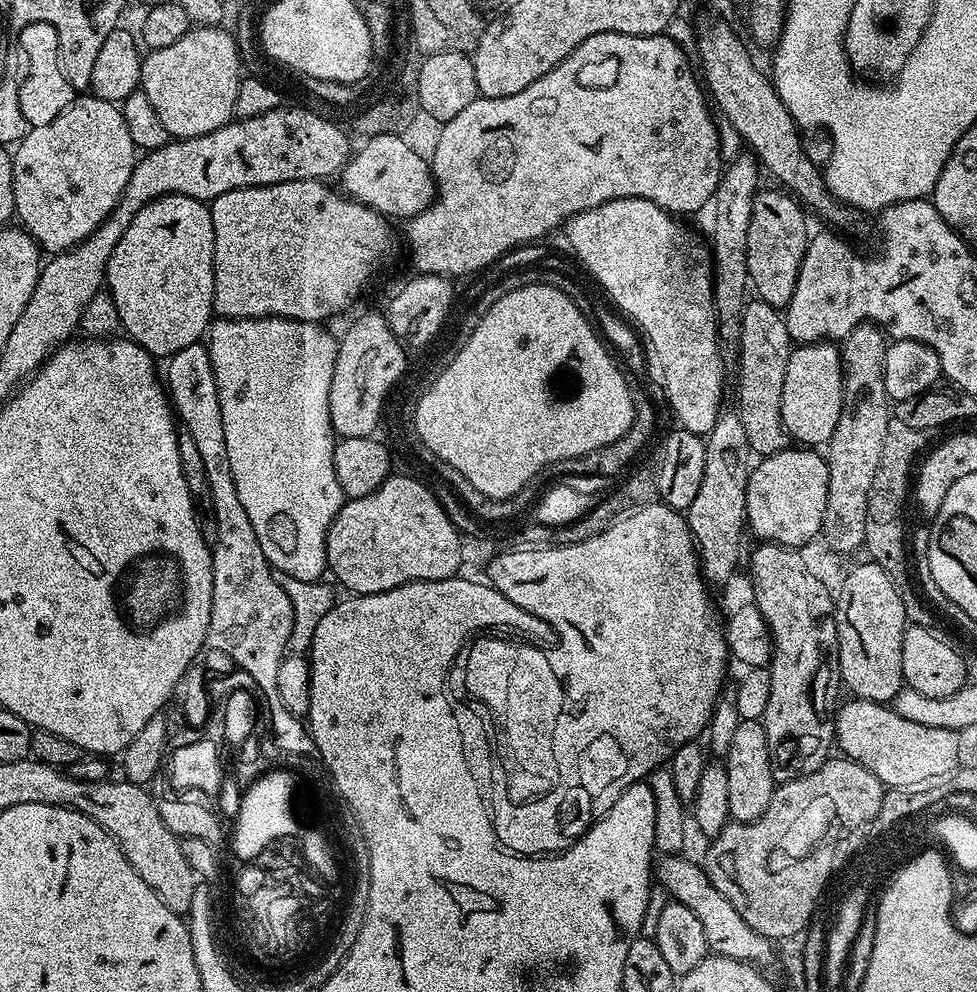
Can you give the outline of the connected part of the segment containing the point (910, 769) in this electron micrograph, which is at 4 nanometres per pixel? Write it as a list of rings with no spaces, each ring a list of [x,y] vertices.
[[[845,699],[836,709],[835,747],[840,748],[847,759],[858,762],[870,774],[880,779],[885,789],[924,784],[935,776],[944,776],[957,771],[959,760],[959,738],[957,733],[948,728],[935,728],[918,722],[910,722],[910,718],[902,718],[895,707],[875,704],[873,700]]]

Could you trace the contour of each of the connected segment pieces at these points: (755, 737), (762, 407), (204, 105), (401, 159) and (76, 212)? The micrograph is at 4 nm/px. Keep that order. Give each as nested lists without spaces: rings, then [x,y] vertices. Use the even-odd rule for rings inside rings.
[[[741,720],[730,742],[728,755],[722,760],[726,770],[726,783],[730,789],[729,817],[737,824],[753,824],[770,806],[770,798],[778,781],[770,770],[770,746],[766,730],[760,720]]]
[[[759,298],[749,299],[740,316],[740,365],[736,368],[735,407],[742,418],[742,430],[746,430],[746,442],[760,458],[778,454],[790,444],[782,422],[782,385],[786,383],[786,362],[793,347],[784,312]]]
[[[193,26],[186,34],[182,34],[182,38],[178,38],[178,42],[173,42],[171,46],[153,48],[140,60],[139,91],[150,98],[150,106],[154,106],[169,137],[185,140],[210,134],[224,124],[231,124],[236,116],[238,86],[242,79],[240,62],[240,47],[237,37],[231,31],[228,33],[224,26]]]
[[[395,132],[367,137],[361,143],[364,145],[349,155],[348,163],[338,173],[343,195],[389,218],[411,218],[430,207],[437,194],[429,161],[425,157],[423,160],[404,139]]]
[[[91,94],[85,96],[85,100],[77,99],[66,111],[55,116],[53,120],[47,120],[44,124],[36,124],[35,126],[29,127],[28,133],[24,135],[24,139],[15,145],[14,151],[12,152],[16,216],[24,231],[29,232],[36,239],[41,249],[48,254],[64,252],[67,248],[81,244],[111,214],[114,206],[120,200],[122,190],[126,190],[126,182],[130,182],[130,174],[134,170],[138,159],[136,143],[130,138],[130,130],[126,130],[126,118],[120,113],[119,107],[110,100],[100,100]]]

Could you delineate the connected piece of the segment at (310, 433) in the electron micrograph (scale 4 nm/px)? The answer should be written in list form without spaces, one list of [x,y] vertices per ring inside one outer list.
[[[263,316],[245,320],[217,319],[206,333],[206,343],[210,354],[210,366],[214,366],[214,382],[218,386],[218,406],[222,406],[222,431],[226,433],[226,451],[230,457],[230,470],[234,473],[234,490],[238,490],[238,498],[246,509],[246,515],[250,517],[250,526],[254,526],[254,534],[258,534],[262,554],[273,568],[282,570],[304,583],[319,581],[326,572],[328,528],[346,499],[342,486],[338,486],[338,478],[334,474],[332,451],[336,448],[337,437],[330,422],[330,382],[334,378],[337,337],[332,337],[324,326],[310,320]]]

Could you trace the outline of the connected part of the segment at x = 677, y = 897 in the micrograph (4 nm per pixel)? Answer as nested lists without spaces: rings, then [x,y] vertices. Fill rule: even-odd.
[[[684,854],[661,855],[655,861],[654,876],[659,887],[667,892],[675,903],[686,906],[698,917],[698,922],[702,922],[702,930],[706,930],[709,953],[742,960],[753,966],[765,966],[764,964],[770,963],[771,960],[773,962],[773,941],[758,934],[758,930],[750,930],[750,926],[746,926],[742,914],[738,914],[738,910],[734,910],[734,906],[730,906],[730,902],[726,898],[722,898],[722,894],[718,894],[718,890],[714,890],[703,867],[697,861],[695,864],[686,857],[687,855]]]

